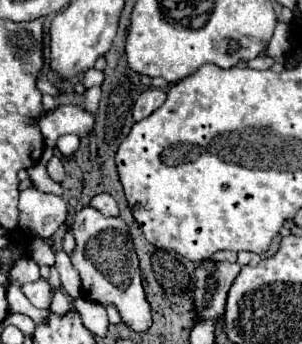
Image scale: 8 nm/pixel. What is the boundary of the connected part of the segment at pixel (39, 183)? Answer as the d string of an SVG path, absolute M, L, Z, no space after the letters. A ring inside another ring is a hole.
M33 165L27 169L27 175L31 179L31 185L37 187L39 191L45 191L45 193L55 193L55 195L61 195L63 189L59 183L55 183L49 175L47 175L47 169L45 165Z

